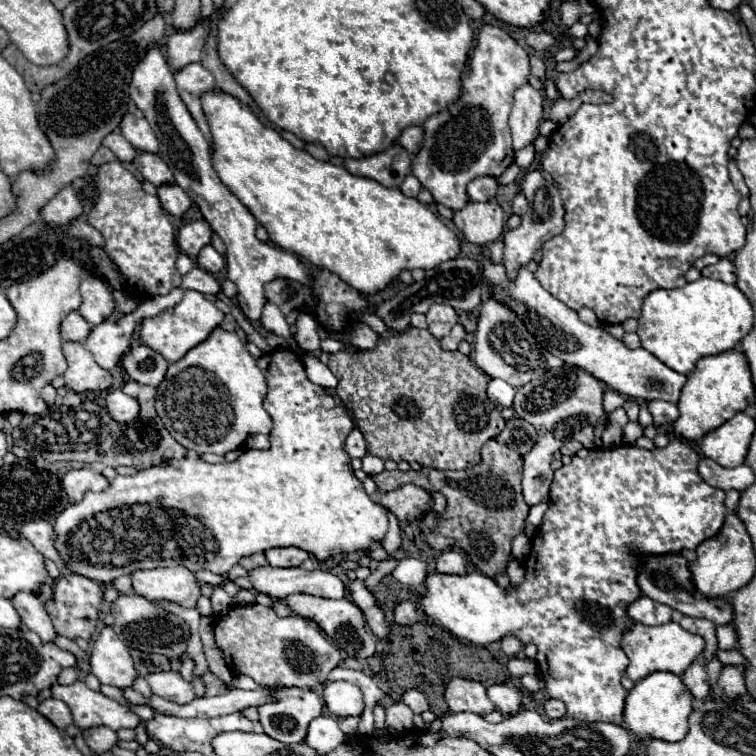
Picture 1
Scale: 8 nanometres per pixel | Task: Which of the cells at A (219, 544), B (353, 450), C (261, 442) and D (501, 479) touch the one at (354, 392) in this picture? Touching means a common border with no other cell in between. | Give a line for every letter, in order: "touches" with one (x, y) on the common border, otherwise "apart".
A: touches (345, 408)
B: touches (364, 438)
C: apart
D: touches (464, 468)

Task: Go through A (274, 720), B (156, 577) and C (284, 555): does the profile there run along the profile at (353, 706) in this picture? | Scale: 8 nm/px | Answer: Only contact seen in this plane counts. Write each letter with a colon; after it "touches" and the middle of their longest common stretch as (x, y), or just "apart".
A: touches (323, 701)
B: apart
C: apart

